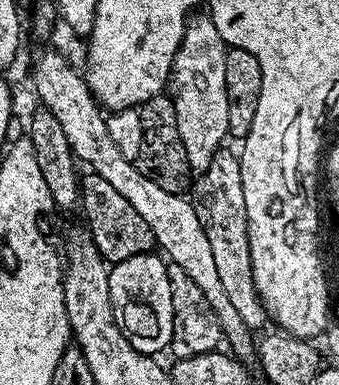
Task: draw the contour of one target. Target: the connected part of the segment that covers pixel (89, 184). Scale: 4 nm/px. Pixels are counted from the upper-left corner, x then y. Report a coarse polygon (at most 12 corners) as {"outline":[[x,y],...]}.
{"outline":[[89,171],[80,210],[108,263],[155,248],[152,227]]}

